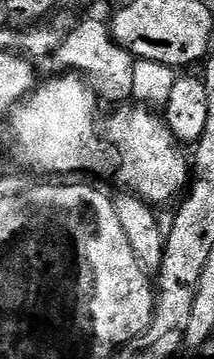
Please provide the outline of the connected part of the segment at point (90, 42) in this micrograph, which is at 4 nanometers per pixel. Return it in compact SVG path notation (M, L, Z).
M87 19L75 28L72 26L54 51L53 61L61 67L60 70L87 76L90 86L104 102L107 100L117 105L132 98L132 74L136 60L113 39L106 22Z

